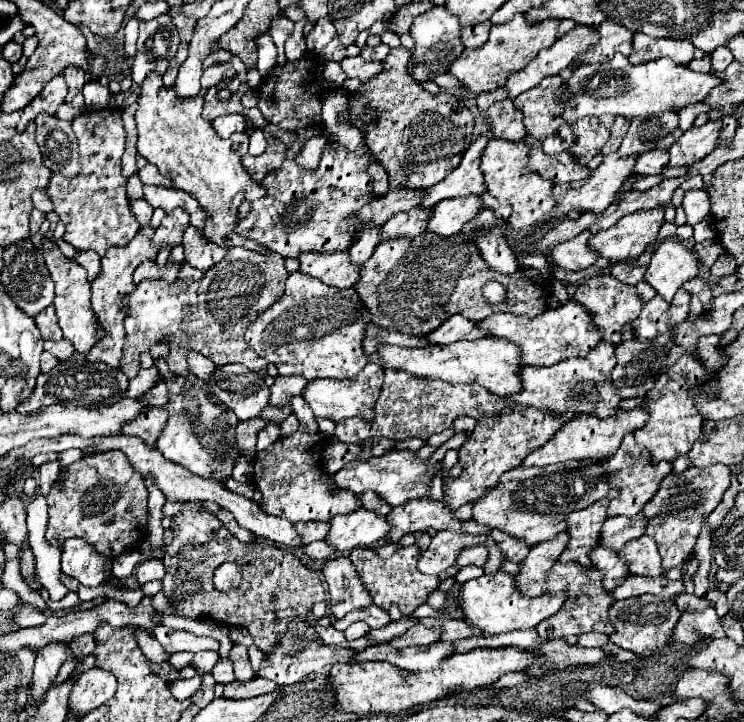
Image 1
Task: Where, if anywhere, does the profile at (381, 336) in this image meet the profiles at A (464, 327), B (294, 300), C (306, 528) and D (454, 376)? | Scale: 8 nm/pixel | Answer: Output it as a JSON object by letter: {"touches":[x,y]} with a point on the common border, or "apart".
{"A":{"touches":[430,341]},"B":{"touches":[363,339]},"C":"apart","D":{"touches":[402,346]}}

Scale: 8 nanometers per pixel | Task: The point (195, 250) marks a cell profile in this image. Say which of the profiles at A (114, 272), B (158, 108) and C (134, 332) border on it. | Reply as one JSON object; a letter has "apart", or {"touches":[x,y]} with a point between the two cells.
{"A":"apart","B":{"touches":[214,242]},"C":{"touches":[217,263]}}

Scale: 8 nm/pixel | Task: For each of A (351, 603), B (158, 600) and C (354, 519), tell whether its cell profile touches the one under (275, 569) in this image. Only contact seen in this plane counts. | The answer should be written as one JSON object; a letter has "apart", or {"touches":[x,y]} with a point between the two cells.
{"A":{"touches":[323,584]},"B":{"touches":[171,601]},"C":"apart"}

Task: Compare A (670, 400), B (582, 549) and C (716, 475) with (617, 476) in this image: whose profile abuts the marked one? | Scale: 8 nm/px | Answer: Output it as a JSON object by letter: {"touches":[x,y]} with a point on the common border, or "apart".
{"A":{"touches":[648,451]},"B":{"touches":[612,499]},"C":{"touches":[655,492]}}

